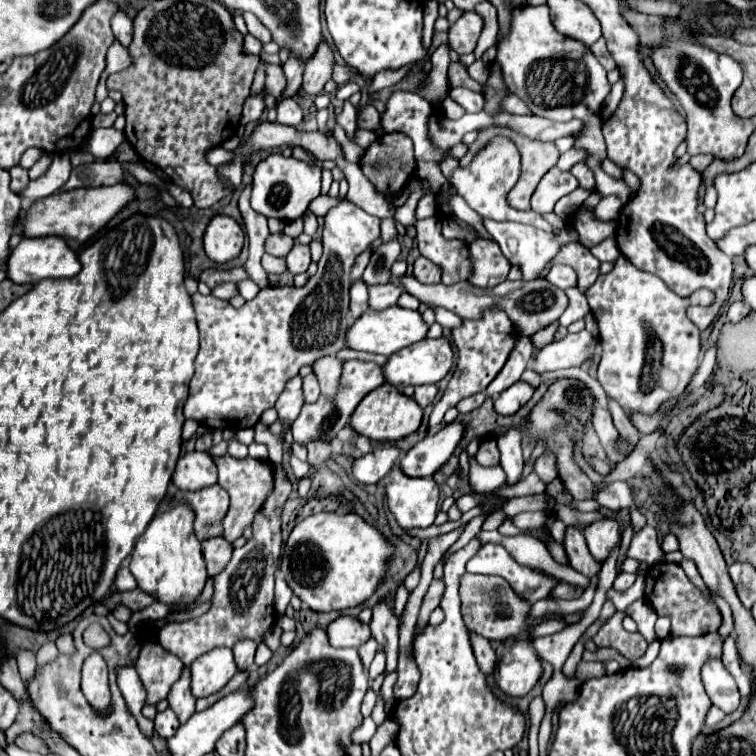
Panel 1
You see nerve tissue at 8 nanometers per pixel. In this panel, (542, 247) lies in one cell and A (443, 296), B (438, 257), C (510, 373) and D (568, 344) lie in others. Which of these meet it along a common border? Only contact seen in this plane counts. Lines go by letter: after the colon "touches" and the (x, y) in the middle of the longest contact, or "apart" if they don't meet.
A: touches (530, 280)
B: apart
C: apart
D: apart

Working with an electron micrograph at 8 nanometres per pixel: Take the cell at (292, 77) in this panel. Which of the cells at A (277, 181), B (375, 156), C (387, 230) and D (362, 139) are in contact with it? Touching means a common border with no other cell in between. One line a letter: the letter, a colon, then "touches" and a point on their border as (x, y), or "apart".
A: apart
B: apart
C: apart
D: apart

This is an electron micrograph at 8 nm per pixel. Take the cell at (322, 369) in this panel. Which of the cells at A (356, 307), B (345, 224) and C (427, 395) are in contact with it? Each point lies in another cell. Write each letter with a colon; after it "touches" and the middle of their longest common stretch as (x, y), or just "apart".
A: apart
B: touches (323, 356)
C: apart

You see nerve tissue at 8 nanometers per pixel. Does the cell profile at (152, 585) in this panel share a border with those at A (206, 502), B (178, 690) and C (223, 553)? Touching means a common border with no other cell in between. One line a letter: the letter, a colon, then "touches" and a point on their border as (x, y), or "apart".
A: touches (193, 512)
B: apart
C: touches (204, 560)

